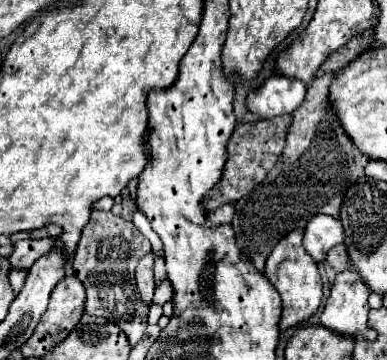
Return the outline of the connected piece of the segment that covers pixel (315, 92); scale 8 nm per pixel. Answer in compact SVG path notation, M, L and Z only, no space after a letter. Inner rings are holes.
M333 72L321 74L307 88L303 104L291 114L291 126L281 158L251 194L233 202L233 208L237 210L231 226L237 246L261 274L265 270L267 256L283 236L303 228L315 214L339 218L339 206L345 198L345 190L363 174L363 168L369 162L369 158L349 142L337 118L329 112L327 96L331 78Z

